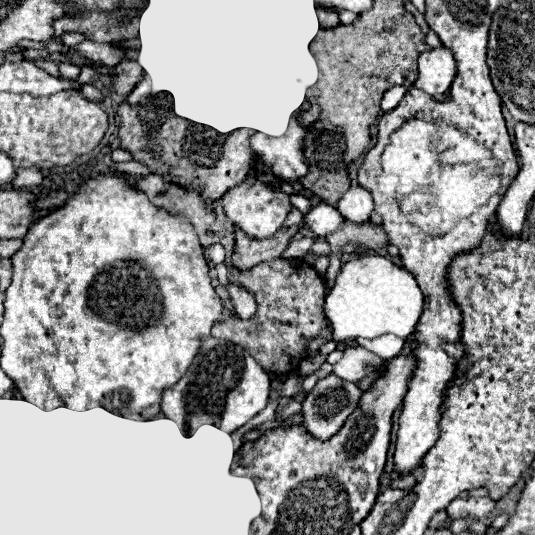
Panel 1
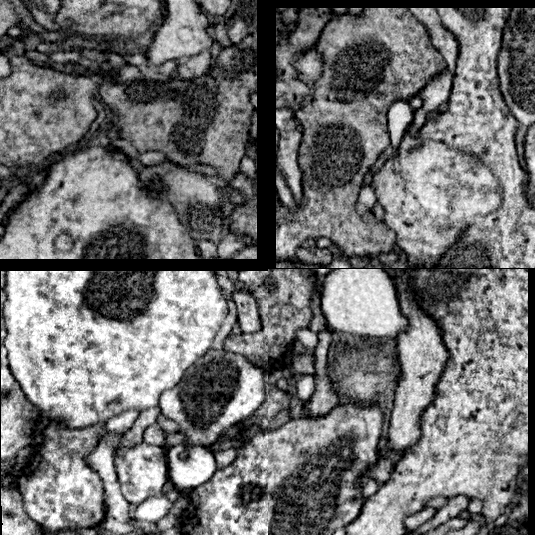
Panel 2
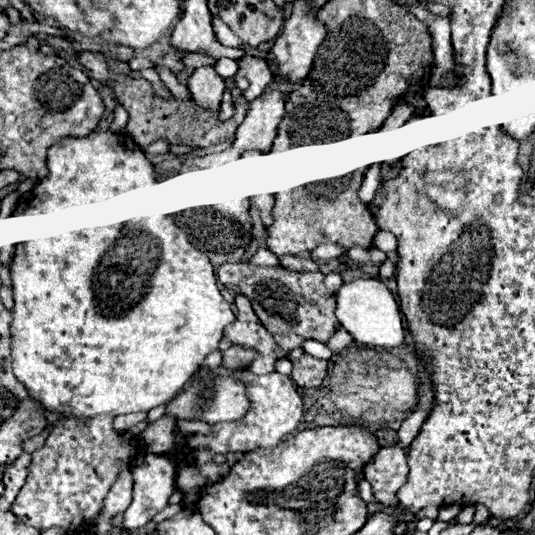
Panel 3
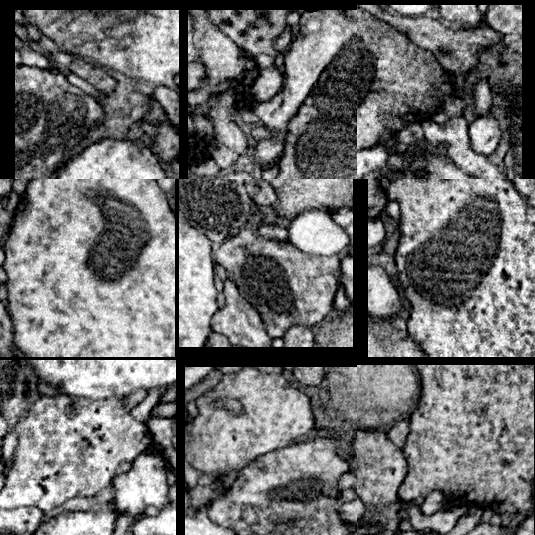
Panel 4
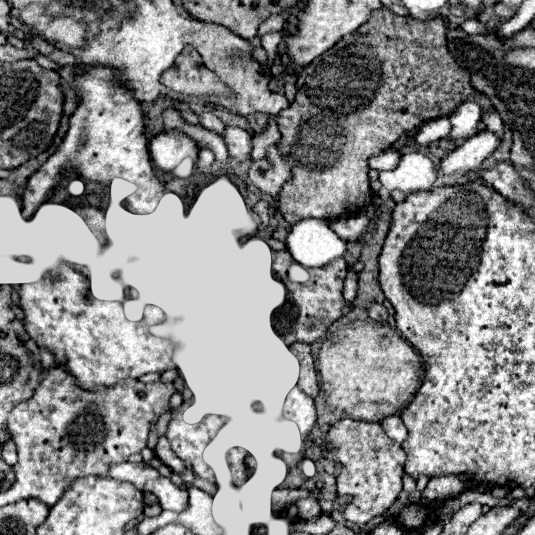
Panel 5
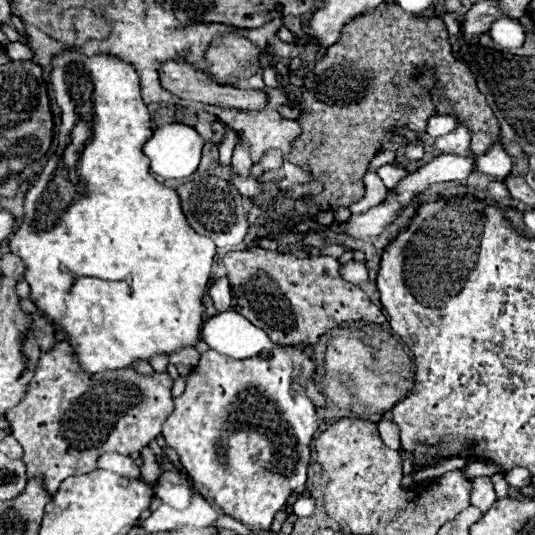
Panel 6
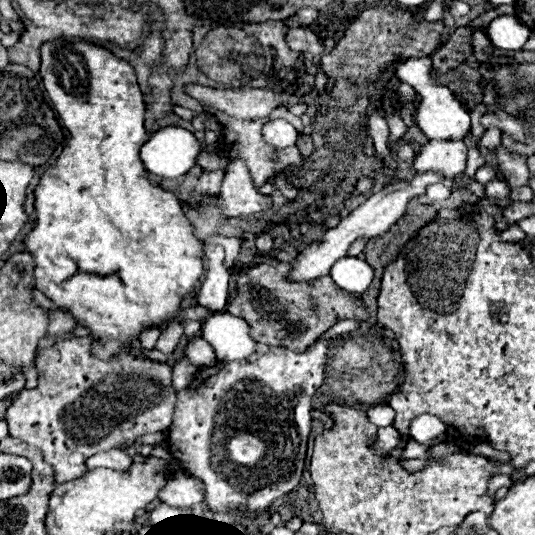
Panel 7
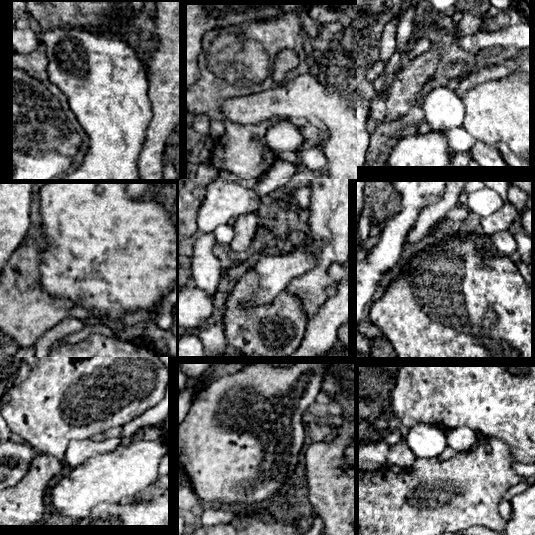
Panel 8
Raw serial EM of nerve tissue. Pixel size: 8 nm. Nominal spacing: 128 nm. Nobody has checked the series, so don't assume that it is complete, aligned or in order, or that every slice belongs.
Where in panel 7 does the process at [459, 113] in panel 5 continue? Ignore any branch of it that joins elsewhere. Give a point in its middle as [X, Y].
[450, 157]

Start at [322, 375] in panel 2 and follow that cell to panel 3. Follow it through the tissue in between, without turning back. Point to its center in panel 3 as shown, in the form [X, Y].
[341, 341]

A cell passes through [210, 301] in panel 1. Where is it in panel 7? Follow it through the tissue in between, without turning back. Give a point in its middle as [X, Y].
[97, 214]

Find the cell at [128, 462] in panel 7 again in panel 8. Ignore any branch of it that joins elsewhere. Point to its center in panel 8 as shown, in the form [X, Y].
[79, 452]

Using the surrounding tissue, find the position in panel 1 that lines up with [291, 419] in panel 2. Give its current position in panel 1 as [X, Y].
[299, 418]

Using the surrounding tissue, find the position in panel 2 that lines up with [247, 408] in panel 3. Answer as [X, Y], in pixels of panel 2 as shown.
[246, 403]

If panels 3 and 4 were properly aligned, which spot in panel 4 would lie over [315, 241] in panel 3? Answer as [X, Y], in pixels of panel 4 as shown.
[306, 211]

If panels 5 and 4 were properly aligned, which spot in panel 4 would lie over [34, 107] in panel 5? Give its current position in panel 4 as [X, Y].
[48, 117]

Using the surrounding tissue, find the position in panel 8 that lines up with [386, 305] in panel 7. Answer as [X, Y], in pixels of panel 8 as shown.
[382, 308]

